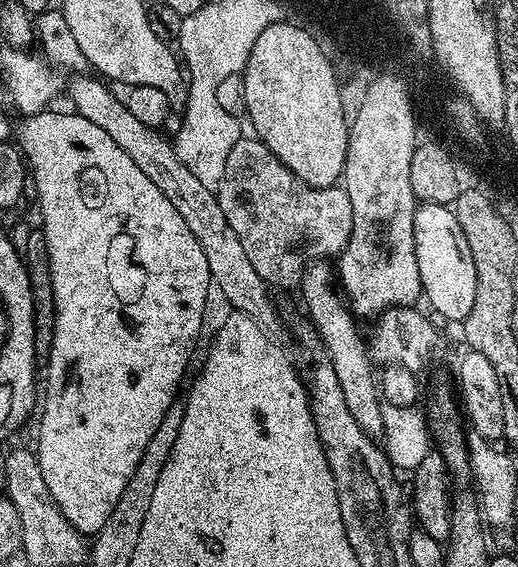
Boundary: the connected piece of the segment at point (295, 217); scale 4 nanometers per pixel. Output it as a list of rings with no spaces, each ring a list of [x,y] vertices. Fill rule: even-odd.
[[[241,138],[228,154],[223,177],[220,178],[216,189],[220,210],[224,210],[224,218],[228,226],[236,230],[236,238],[240,238],[240,246],[244,248],[248,262],[267,285],[290,284],[293,280],[295,283],[311,262],[326,258],[330,248],[334,254],[338,254],[346,247],[354,225],[352,202],[348,202],[345,187],[311,188],[302,183],[288,166],[282,164],[266,148],[260,139],[251,139]]]

